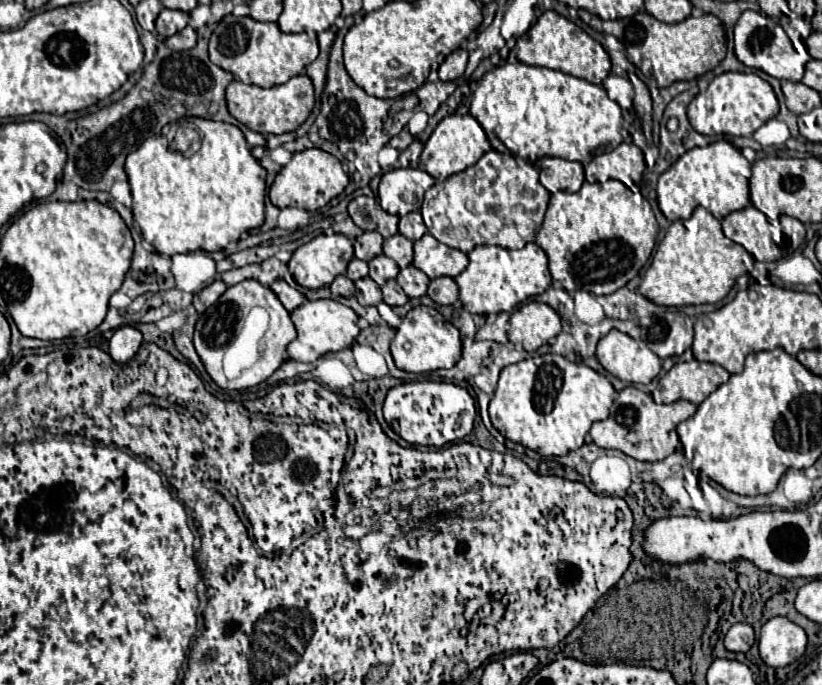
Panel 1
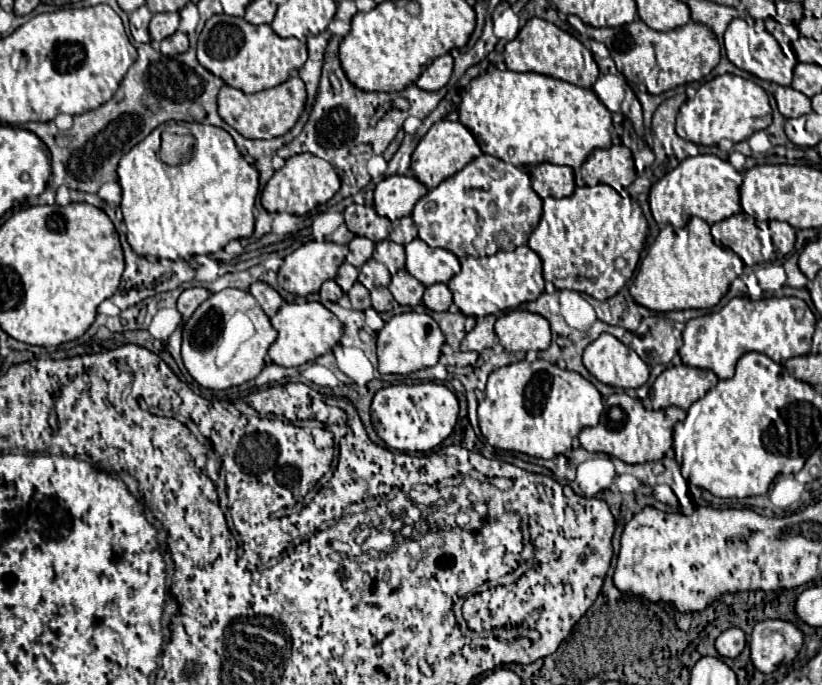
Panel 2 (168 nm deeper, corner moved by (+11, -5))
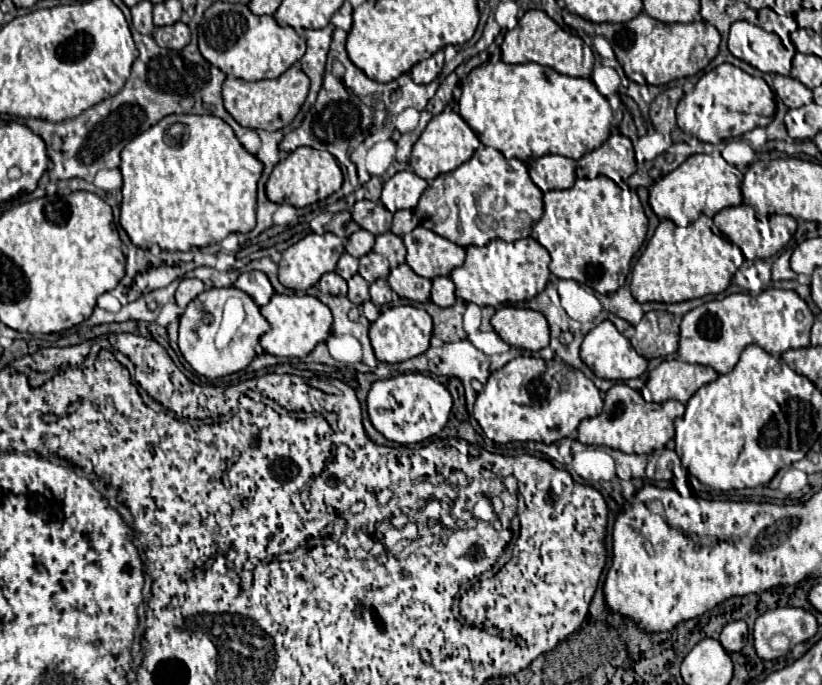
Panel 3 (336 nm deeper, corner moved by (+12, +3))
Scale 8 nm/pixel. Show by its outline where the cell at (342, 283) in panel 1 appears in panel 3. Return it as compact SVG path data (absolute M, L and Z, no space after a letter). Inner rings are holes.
M328 272L326 276L320 278L318 282L318 288L322 294L330 294L330 296L346 296L346 282L334 274L334 272Z

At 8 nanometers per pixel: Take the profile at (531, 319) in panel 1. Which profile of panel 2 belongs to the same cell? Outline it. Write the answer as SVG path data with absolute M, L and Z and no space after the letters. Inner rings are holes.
M511 310L497 318L495 334L499 344L507 352L529 352L545 350L551 344L549 322L527 310Z

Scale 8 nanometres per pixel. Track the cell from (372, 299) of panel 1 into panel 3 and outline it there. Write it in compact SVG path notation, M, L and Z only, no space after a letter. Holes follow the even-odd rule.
M354 274L350 280L348 280L348 300L354 302L354 304L364 304L366 300L370 300L370 294L368 294L368 282L360 276L360 274Z

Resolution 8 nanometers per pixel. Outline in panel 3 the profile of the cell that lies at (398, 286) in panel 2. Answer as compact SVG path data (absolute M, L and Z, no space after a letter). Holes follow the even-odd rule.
M400 264L392 268L388 278L390 288L400 296L412 302L428 302L430 300L430 280L418 276L408 264Z

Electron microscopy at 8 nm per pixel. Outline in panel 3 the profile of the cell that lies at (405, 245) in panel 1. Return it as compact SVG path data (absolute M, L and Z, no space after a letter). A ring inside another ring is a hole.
M384 232L384 234L376 236L374 252L386 256L390 260L392 268L398 266L398 264L402 264L404 258L406 258L406 248L404 248L402 238L396 236L396 234L392 234L392 232Z

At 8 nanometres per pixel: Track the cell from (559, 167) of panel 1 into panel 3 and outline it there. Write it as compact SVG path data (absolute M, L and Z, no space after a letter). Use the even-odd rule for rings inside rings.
M542 156L528 164L532 182L542 190L566 190L576 180L576 161L564 156Z

